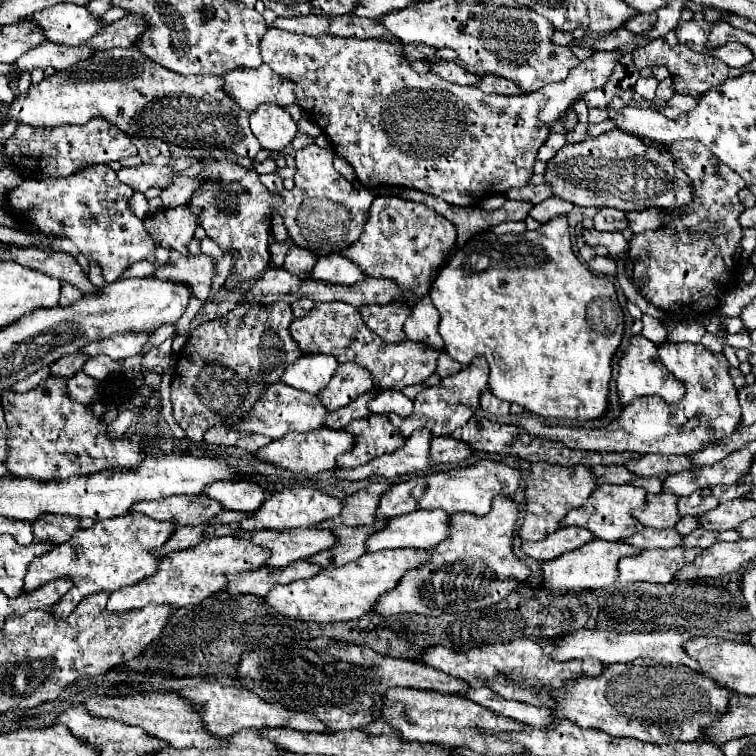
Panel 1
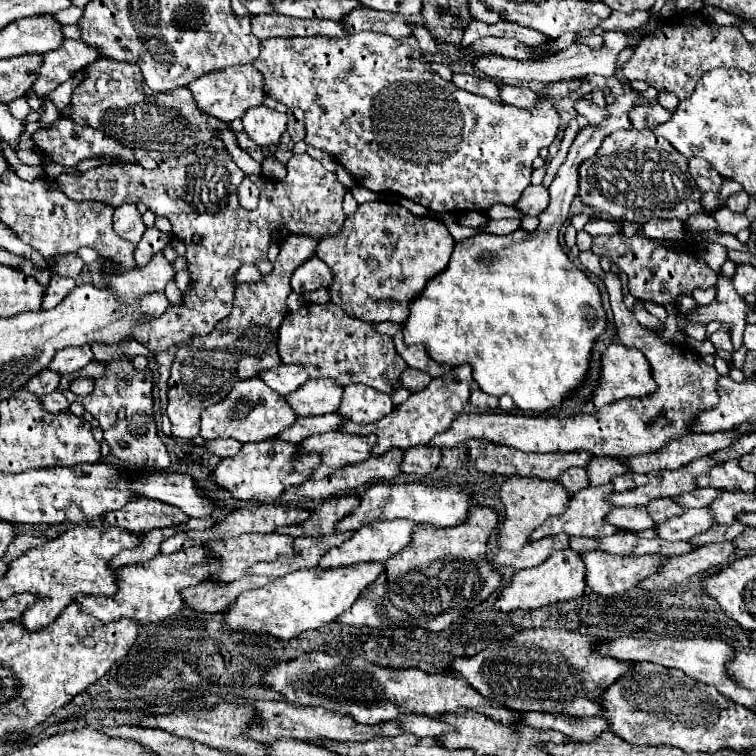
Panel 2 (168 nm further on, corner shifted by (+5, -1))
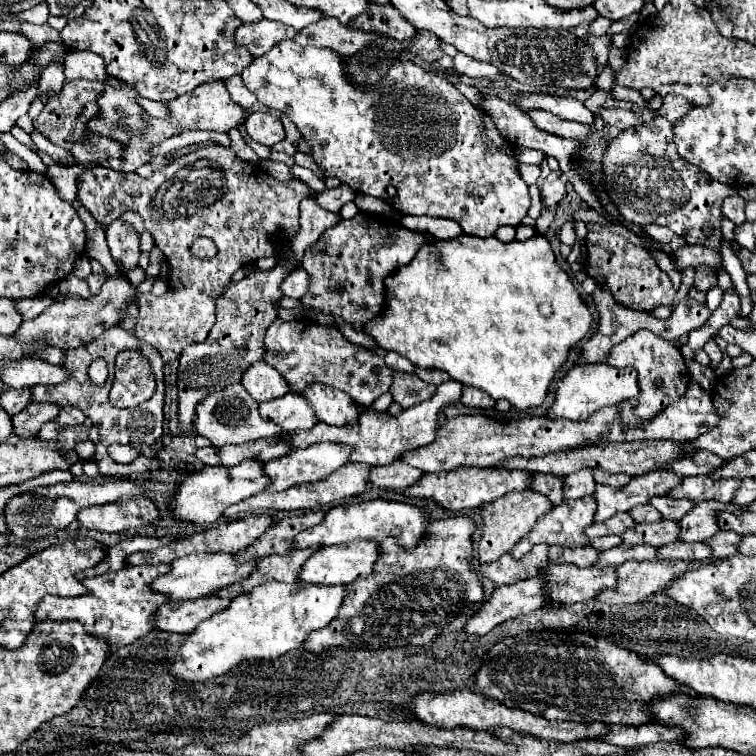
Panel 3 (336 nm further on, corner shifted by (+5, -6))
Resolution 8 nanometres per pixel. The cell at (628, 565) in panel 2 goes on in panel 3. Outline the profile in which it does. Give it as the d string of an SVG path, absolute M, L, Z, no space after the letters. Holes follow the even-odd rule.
M551 564L541 574L549 580L549 600L559 604L575 604L597 598L603 588L617 586L615 566L579 568L571 564Z

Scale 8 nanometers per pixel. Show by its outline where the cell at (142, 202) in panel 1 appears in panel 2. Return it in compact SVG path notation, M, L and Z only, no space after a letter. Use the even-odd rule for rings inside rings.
M121 205L115 209L113 213L113 229L117 229L119 237L125 237L127 241L139 243L141 235L145 233L145 225L141 221L139 211L135 209L135 205Z

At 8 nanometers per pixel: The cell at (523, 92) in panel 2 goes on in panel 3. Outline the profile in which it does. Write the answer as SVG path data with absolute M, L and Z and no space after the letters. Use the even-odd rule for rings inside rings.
M529 110L527 116L533 120L533 124L539 130L545 130L545 132L561 136L561 138L577 140L577 138L589 136L589 132L591 132L589 126L581 126L579 122L571 122L571 120L559 118L555 114L551 114L551 112L545 112L545 110Z

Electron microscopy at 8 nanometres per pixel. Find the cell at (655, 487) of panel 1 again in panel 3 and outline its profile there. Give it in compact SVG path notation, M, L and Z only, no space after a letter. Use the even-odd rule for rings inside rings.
M595 470L595 480L597 480L599 484L607 484L607 486L611 486L611 488L621 488L621 486L627 486L631 478L625 476L625 474L605 474L605 472Z

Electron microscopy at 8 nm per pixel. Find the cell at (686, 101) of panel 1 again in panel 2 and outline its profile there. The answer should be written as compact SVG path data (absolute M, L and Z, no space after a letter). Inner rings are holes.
M639 103L629 111L629 121L633 129L645 129L669 121L673 113L663 109L659 103Z

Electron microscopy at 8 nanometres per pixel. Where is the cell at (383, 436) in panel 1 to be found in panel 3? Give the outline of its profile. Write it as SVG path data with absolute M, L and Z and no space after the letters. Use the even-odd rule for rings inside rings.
M321 442L321 444L307 446L307 448L289 450L289 454L285 454L283 458L277 458L265 464L265 474L273 478L273 486L269 486L269 492L281 492L281 490L289 490L293 486L305 484L305 482L323 480L329 474L333 474L337 468L347 464L351 452L353 450L347 444L337 444L337 442Z

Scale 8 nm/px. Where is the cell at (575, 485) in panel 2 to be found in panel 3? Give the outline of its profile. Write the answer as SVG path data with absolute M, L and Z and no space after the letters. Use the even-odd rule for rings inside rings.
M535 474L531 482L531 488L545 494L553 504L561 504L565 500L563 486L565 486L565 478L555 474Z

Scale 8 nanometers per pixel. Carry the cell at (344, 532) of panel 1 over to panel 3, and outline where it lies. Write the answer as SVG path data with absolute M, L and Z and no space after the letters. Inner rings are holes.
M305 548L305 550L291 550L289 554L271 554L271 556L265 556L261 558L257 570L249 576L249 578L242 580L240 590L237 587L225 587L219 592L216 592L216 596L222 598L232 598L240 594L246 594L267 582L267 580L281 580L281 582L297 582L299 574L301 574L301 568L303 564L311 558L311 554L315 554L319 548Z

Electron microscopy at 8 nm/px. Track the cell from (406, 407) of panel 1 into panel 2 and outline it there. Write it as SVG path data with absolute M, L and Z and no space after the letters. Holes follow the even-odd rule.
M345 385L337 415L353 423L375 423L393 411L391 395L365 385Z

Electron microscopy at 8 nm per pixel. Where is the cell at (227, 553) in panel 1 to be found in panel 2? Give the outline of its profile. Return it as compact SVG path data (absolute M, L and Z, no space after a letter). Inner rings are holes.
M189 547L173 555L157 555L151 561L125 565L117 569L117 593L113 597L103 595L77 595L75 603L81 603L81 609L89 615L95 615L103 623L113 623L121 617L135 619L139 625L149 625L171 617L183 609L179 591L191 585L205 581L211 567L205 565L205 549Z

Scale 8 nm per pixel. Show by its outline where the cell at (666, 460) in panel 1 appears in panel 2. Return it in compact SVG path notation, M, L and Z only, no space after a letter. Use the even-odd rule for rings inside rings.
M593 457L589 461L589 465L585 467L585 471L589 473L589 485L601 485L601 483L609 483L611 477L615 475L623 475L627 473L627 465L621 465L619 459L615 457Z

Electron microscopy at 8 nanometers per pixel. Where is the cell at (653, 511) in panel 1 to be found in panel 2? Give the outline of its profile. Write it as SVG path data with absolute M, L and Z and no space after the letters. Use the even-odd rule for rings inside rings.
M617 507L605 517L611 525L627 531L641 531L641 529L651 529L655 523L649 517L645 507Z

